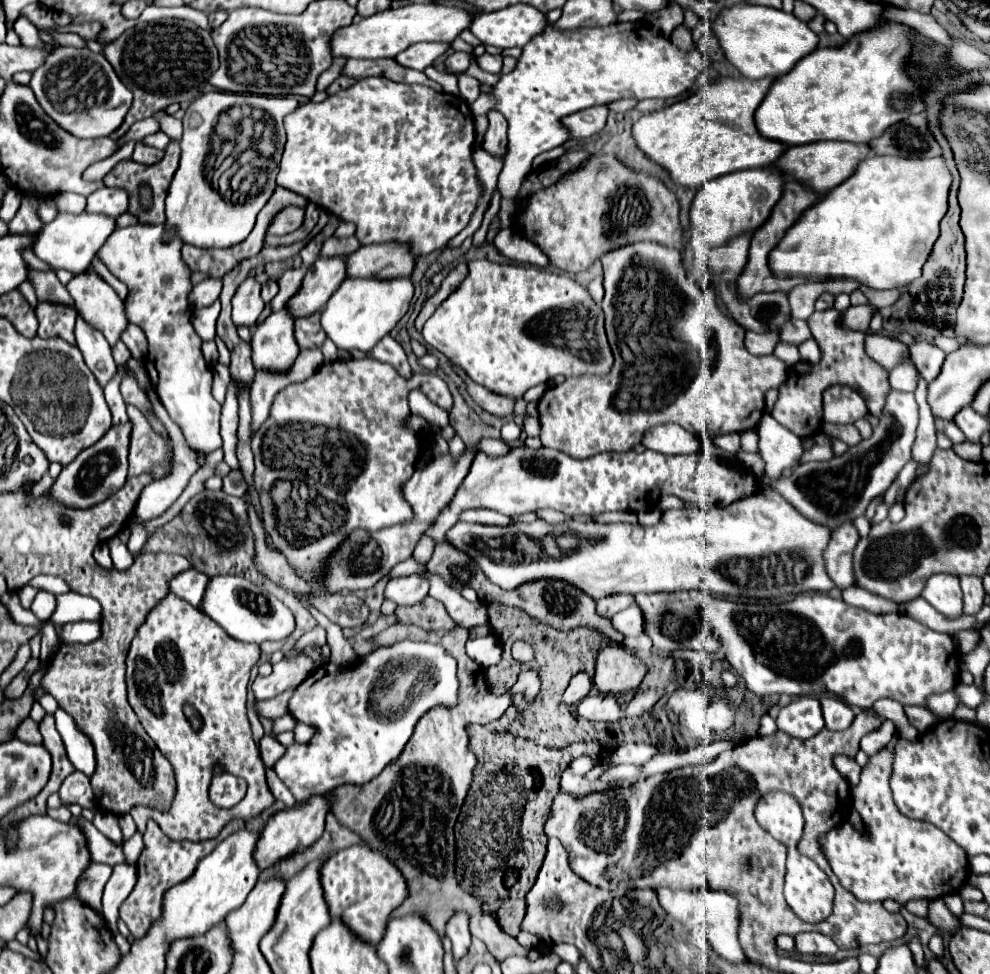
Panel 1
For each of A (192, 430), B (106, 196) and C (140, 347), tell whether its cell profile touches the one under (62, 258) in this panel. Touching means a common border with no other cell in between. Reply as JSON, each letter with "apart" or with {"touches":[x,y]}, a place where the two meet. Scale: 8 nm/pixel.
{"A":{"touches":[105,241]},"B":{"touches":[100,214]},"C":"apart"}

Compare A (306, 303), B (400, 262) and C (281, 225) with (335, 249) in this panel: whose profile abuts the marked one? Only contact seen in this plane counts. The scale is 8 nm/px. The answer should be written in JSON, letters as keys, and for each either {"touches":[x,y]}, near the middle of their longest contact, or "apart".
{"A":{"touches":[333,257]},"B":{"touches":[353,252]},"C":"apart"}

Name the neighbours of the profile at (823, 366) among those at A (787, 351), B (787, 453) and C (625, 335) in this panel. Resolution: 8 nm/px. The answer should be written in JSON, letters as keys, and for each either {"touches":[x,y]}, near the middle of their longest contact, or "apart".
{"A":{"touches":[795,363]},"B":{"touches":[784,426]},"C":{"touches":[784,379]}}

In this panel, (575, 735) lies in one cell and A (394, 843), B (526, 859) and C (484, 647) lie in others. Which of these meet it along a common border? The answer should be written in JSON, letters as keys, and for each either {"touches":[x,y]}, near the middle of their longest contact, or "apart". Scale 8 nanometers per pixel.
{"A":{"touches":[486,680]},"B":{"touches":[529,739]},"C":{"touches":[502,650]}}

